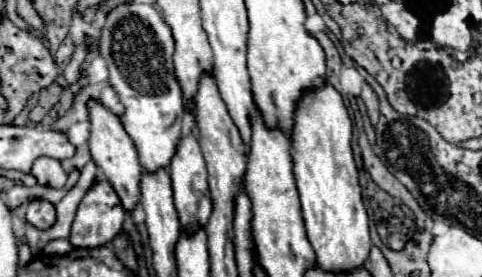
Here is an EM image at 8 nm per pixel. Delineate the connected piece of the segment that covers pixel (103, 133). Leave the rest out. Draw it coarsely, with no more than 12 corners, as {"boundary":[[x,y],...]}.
{"boundary":[[89,99],[91,159],[125,209],[139,201],[141,163],[119,117]]}

